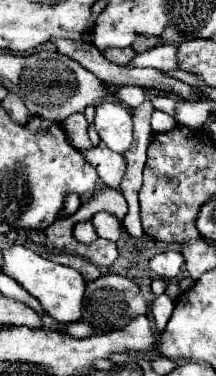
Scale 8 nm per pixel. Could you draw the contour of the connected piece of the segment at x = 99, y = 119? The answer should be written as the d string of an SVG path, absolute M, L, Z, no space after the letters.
M103 102L95 109L95 130L99 140L113 152L123 152L133 142L133 122L131 114L111 102Z

